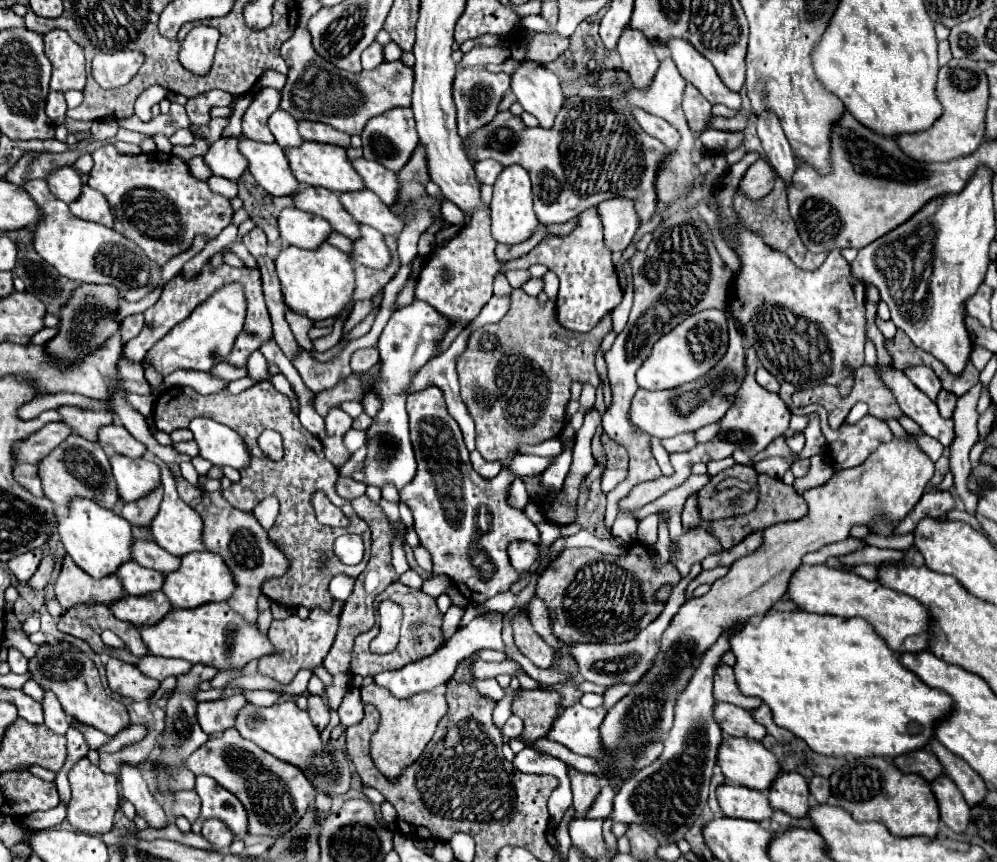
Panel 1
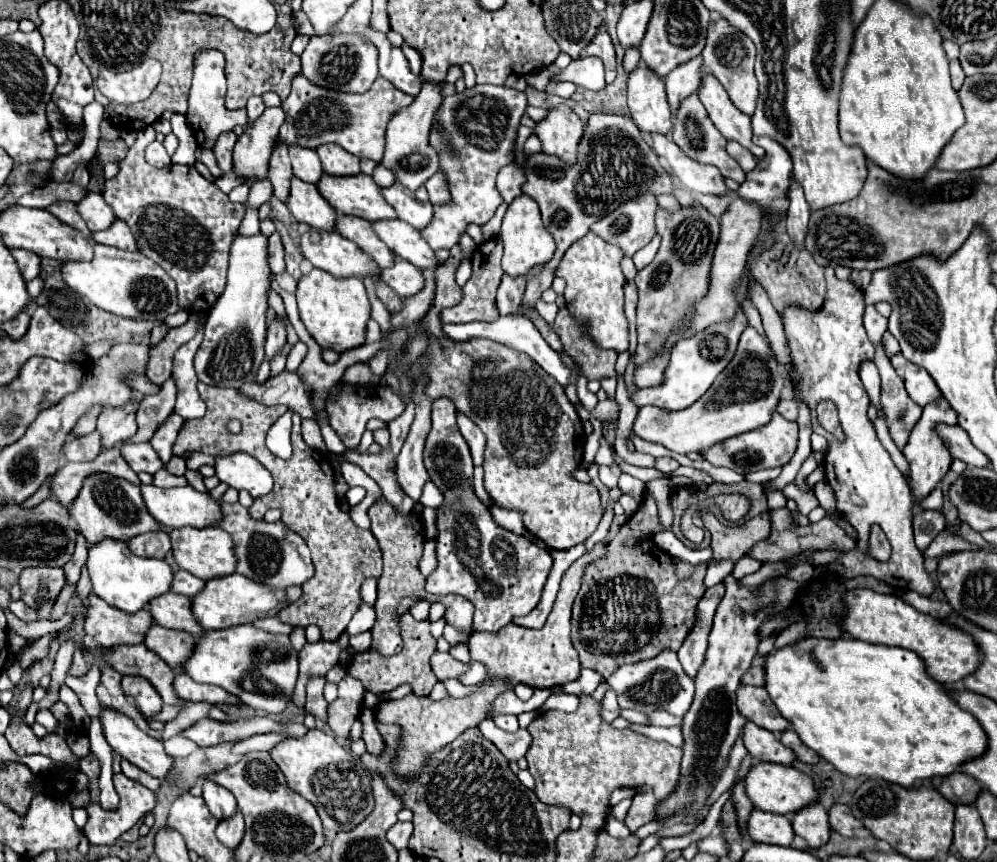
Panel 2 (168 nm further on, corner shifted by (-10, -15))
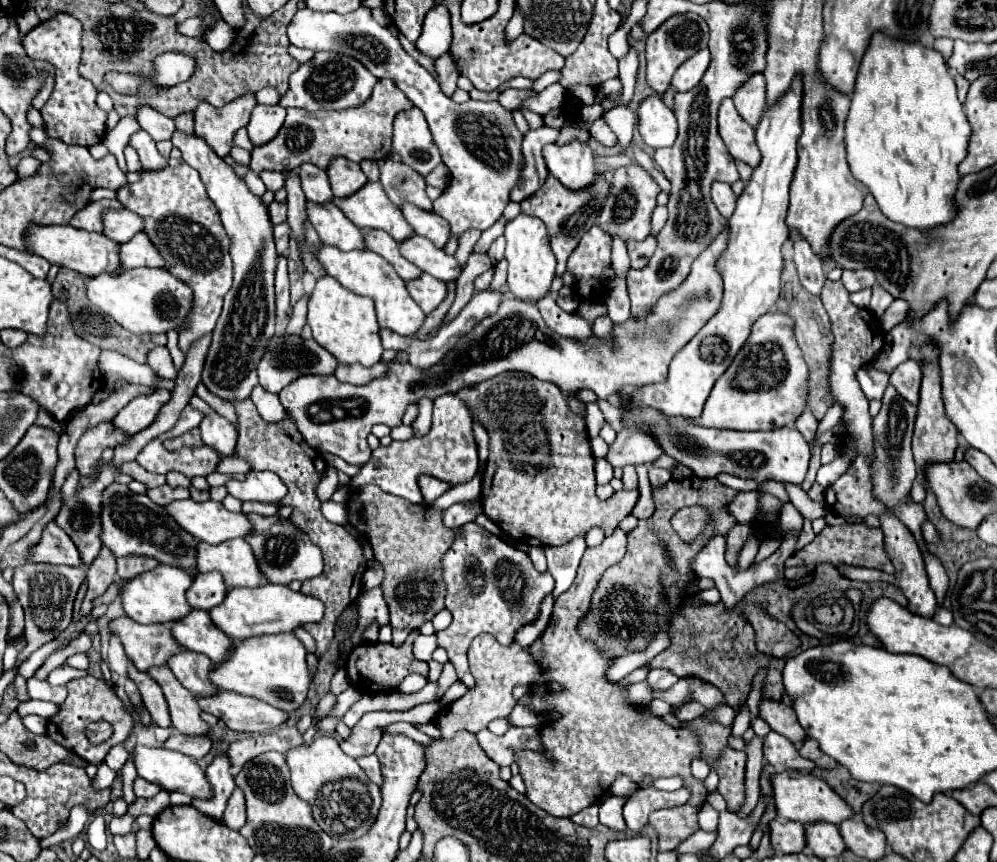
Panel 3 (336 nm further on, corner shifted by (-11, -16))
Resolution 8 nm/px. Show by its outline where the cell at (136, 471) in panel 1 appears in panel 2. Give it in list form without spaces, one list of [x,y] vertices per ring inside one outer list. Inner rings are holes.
[[[140,483],[142,499],[148,513],[158,519],[158,523],[174,527],[210,527],[220,519],[218,503],[192,487],[170,487],[160,489],[156,485]]]

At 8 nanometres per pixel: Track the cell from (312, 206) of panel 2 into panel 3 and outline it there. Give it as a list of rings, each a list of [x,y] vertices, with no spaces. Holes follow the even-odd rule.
[[[307,204],[307,212],[309,212],[309,222],[315,226],[323,244],[335,246],[343,252],[365,250],[363,232],[335,204],[325,204],[323,208]]]

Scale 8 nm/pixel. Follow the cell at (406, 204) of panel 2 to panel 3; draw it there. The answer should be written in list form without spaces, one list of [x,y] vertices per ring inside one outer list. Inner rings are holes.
[[[403,204],[401,210],[405,214],[405,220],[411,224],[411,228],[419,236],[425,236],[425,238],[433,240],[433,244],[437,244],[439,248],[445,248],[445,244],[451,236],[447,220],[443,220],[435,212],[419,212],[419,208],[411,208],[411,204]]]

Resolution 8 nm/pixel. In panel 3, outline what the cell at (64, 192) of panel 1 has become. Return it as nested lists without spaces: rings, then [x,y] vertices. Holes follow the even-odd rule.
[[[131,210],[105,212],[103,224],[105,224],[105,236],[109,236],[119,244],[129,242],[135,234],[143,232],[143,218]]]

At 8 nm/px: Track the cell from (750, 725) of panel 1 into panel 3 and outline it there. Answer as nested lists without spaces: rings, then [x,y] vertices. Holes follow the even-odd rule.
[[[769,732],[765,736],[765,746],[763,746],[763,754],[765,754],[765,760],[773,766],[781,764],[783,768],[787,770],[801,770],[801,772],[811,772],[815,768],[815,762],[803,758],[795,744],[787,738],[783,738],[781,734],[777,732]]]

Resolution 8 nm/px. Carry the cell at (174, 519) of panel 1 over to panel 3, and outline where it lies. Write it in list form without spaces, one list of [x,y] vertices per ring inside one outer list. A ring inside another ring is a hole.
[[[243,538],[227,540],[217,546],[199,542],[197,568],[199,572],[211,572],[211,570],[221,572],[229,588],[237,588],[237,586],[257,588],[269,584],[269,580],[259,570],[251,546]]]

